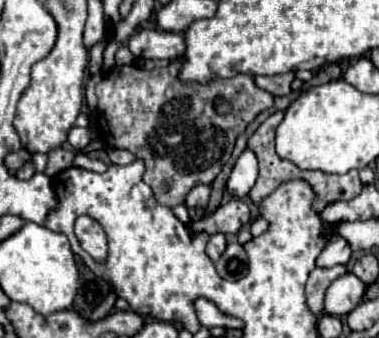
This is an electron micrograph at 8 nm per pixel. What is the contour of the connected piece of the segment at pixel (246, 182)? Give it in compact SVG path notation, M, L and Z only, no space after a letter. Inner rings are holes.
M246 149L236 161L236 165L228 177L226 189L232 197L242 199L250 193L252 185L256 183L256 177L258 177L258 159L250 149Z

